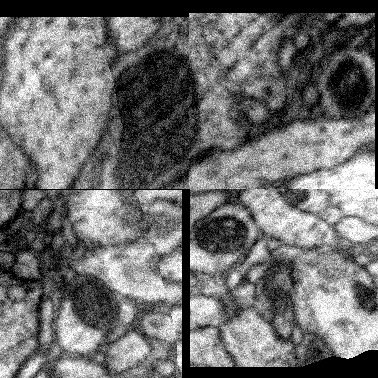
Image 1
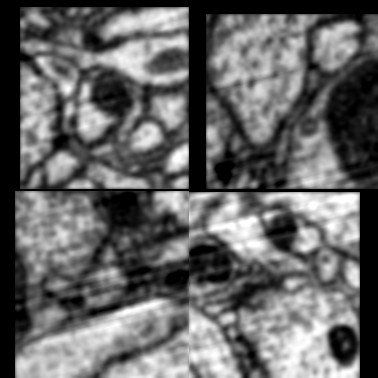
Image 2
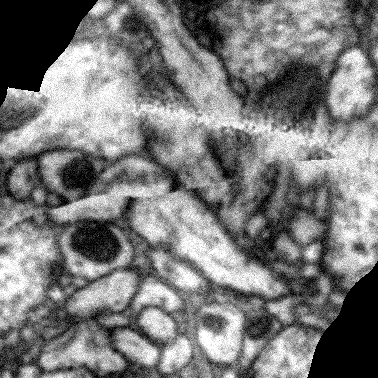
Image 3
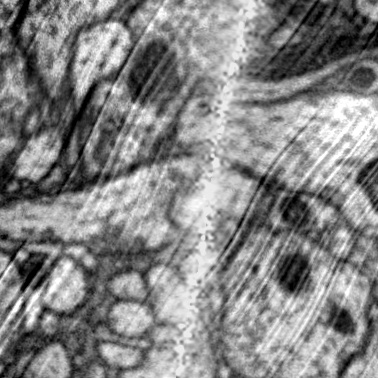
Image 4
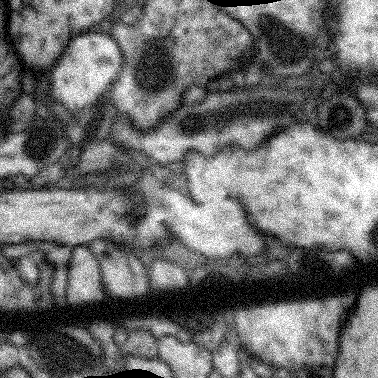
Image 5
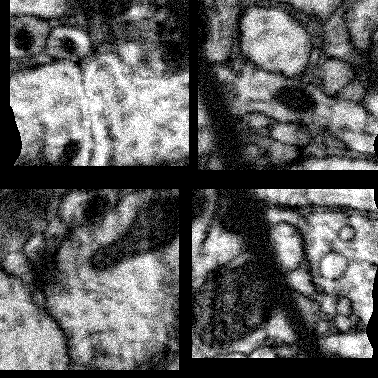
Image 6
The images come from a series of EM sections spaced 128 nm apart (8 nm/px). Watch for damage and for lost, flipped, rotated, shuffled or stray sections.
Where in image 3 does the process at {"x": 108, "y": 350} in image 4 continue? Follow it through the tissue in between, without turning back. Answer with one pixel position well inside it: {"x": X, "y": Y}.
{"x": 137, "y": 350}

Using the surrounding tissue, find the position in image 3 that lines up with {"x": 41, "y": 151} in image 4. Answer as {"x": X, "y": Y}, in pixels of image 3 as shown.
{"x": 308, "y": 212}

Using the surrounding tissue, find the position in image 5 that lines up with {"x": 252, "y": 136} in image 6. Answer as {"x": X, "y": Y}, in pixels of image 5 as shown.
{"x": 88, "y": 167}

